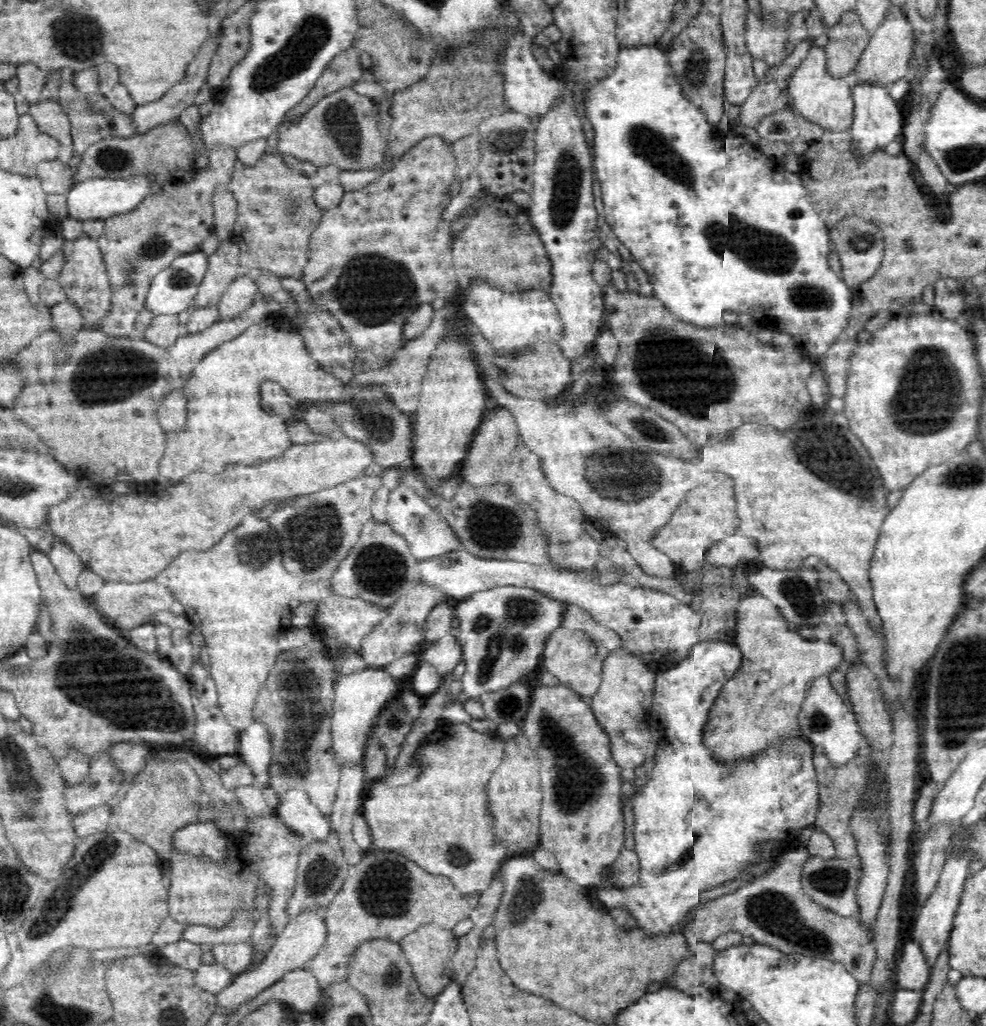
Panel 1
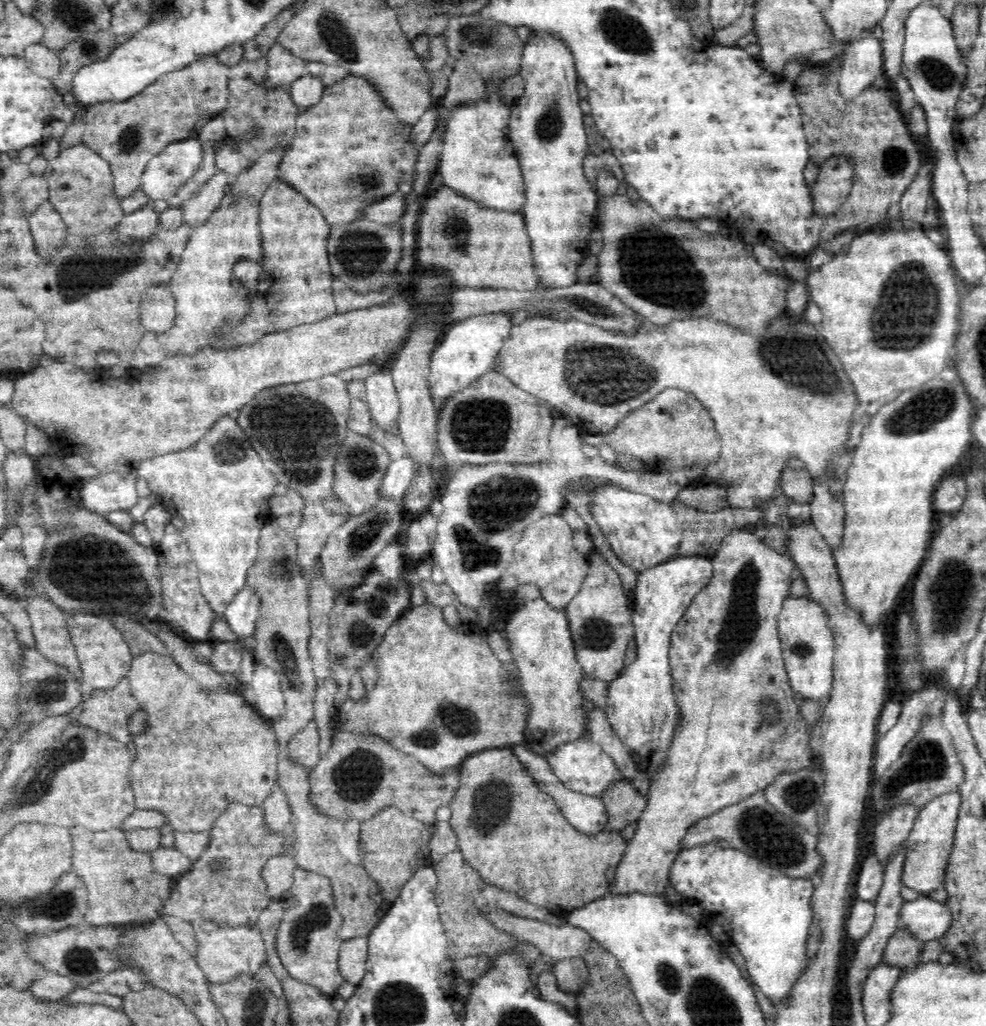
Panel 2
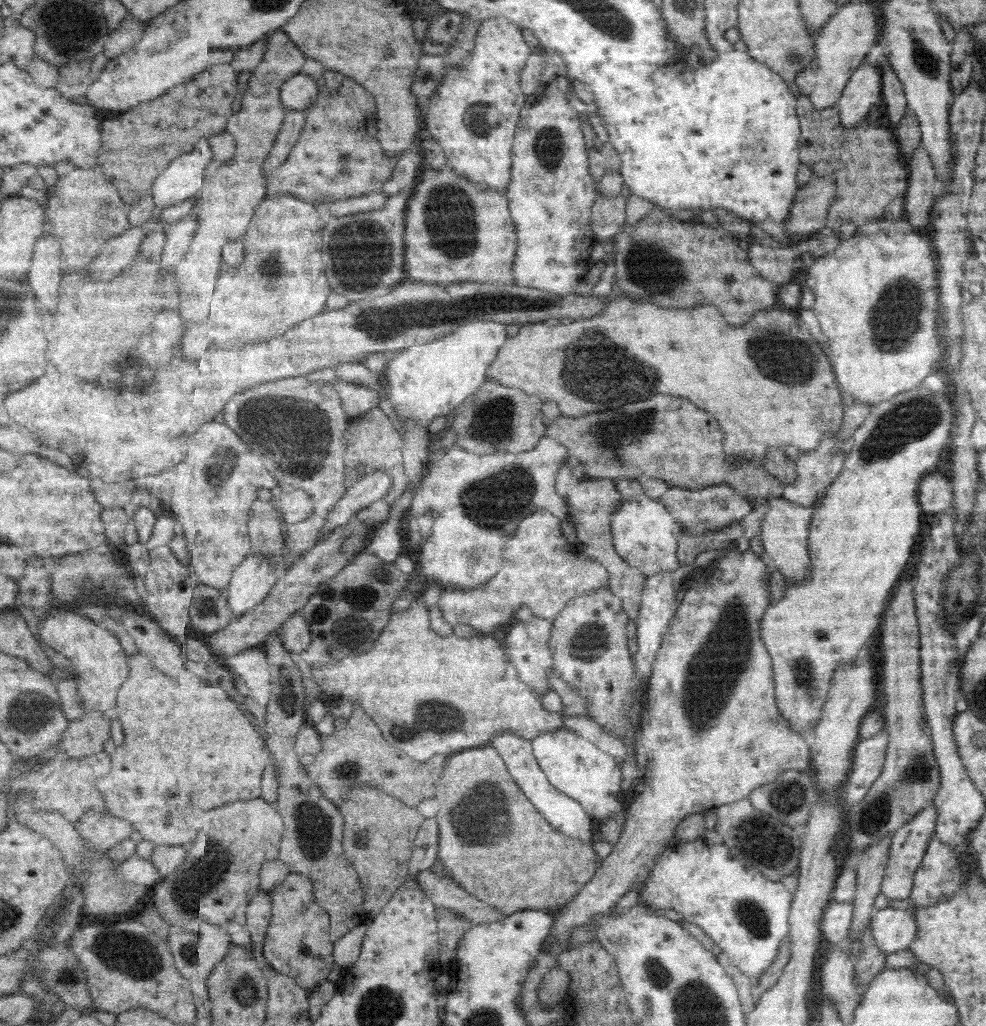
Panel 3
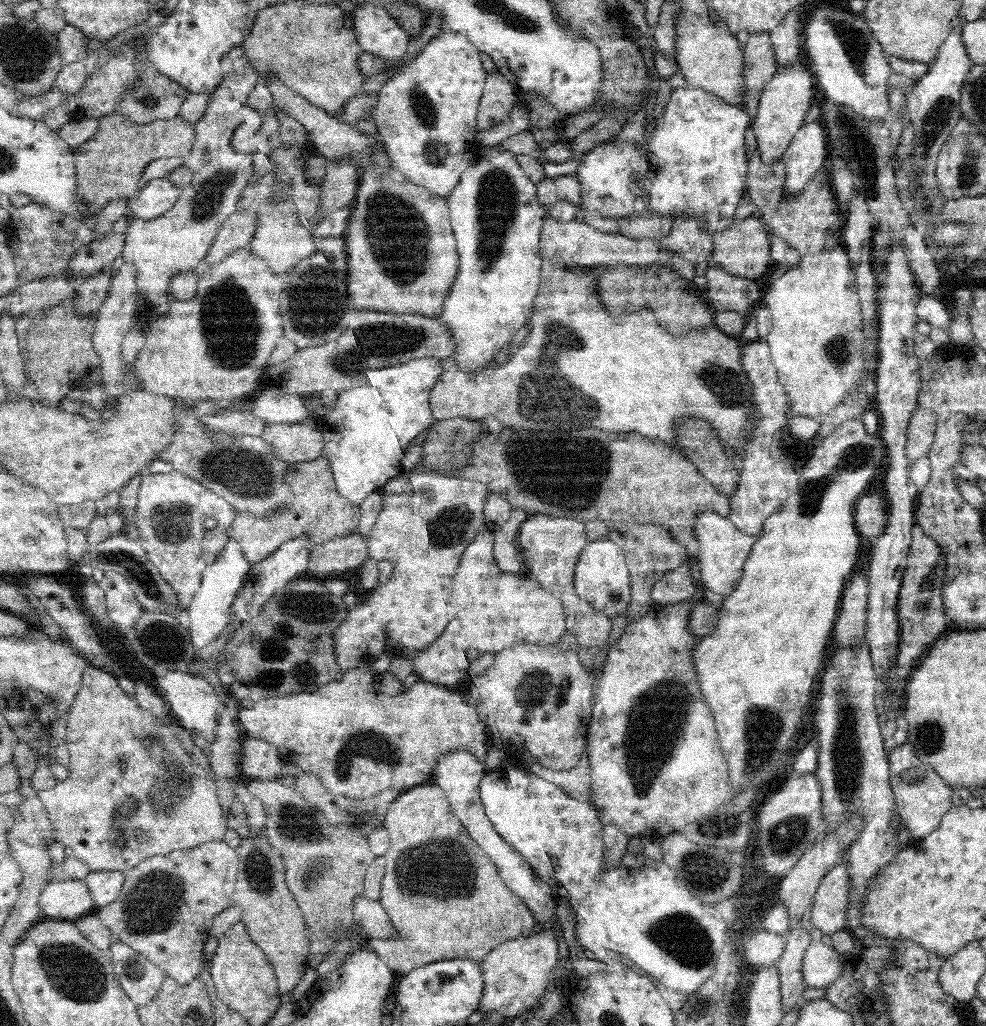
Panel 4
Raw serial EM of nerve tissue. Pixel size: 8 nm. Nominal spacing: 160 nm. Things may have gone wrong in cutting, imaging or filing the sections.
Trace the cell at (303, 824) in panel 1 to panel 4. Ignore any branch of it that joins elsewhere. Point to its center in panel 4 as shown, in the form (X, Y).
(192, 699)

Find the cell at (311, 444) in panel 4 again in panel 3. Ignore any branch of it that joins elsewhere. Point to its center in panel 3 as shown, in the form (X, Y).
(357, 400)

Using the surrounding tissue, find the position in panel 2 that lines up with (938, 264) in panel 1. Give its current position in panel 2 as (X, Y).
(926, 183)

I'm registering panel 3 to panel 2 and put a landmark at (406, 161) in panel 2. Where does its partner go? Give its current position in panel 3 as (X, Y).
(408, 160)

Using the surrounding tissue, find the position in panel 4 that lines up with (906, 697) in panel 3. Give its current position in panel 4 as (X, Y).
(854, 732)

